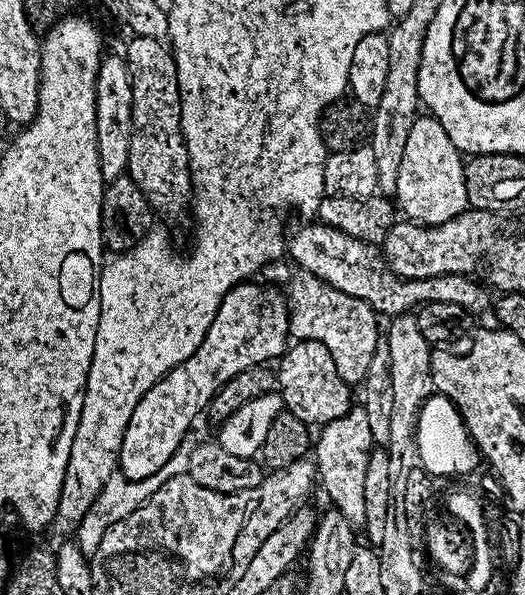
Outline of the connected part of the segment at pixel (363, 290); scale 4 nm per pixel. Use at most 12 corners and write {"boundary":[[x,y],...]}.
{"boundary":[[321,222],[286,240],[307,274],[398,316],[446,303],[452,274],[397,276],[377,243]]}

